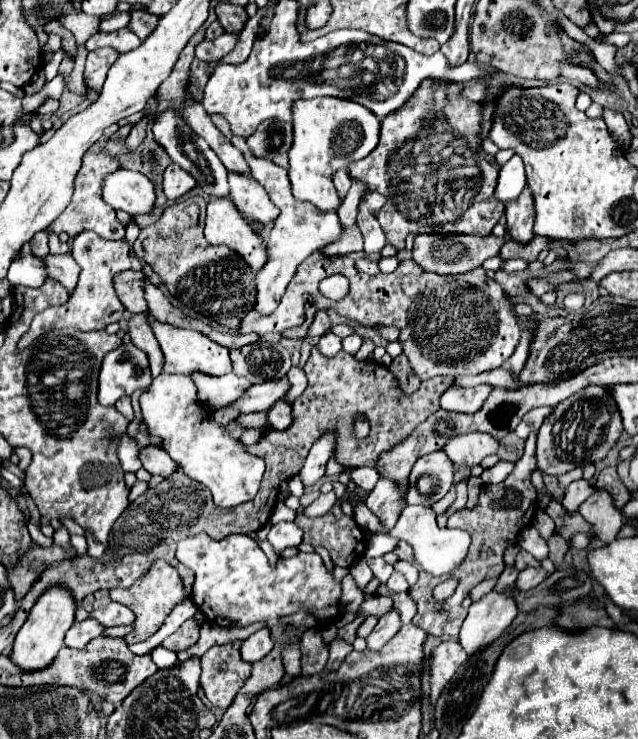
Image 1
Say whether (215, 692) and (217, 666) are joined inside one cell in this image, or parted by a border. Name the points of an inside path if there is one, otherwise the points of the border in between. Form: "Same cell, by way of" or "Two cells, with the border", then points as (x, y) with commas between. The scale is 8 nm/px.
Same cell, by way of (207, 681)

